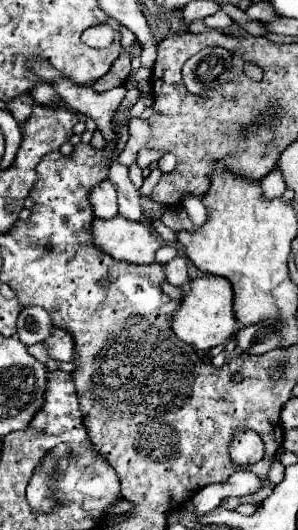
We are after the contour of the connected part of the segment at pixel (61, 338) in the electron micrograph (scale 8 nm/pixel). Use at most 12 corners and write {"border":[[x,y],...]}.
{"border":[[52,330],[42,342],[52,360],[72,362],[74,342],[68,332]]}

